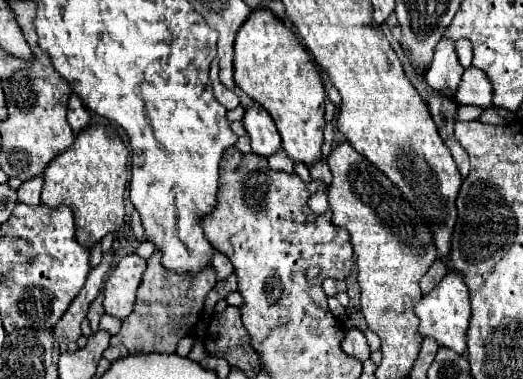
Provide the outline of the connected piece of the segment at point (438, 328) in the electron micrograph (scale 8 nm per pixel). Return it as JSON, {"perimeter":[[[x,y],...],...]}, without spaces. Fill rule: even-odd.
{"perimeter":[[[451,271],[441,279],[441,283],[415,305],[415,315],[419,317],[419,335],[421,337],[433,337],[439,347],[451,349],[455,353],[467,351],[467,327],[471,317],[471,305],[469,305],[469,289],[461,277],[461,273]]]}

